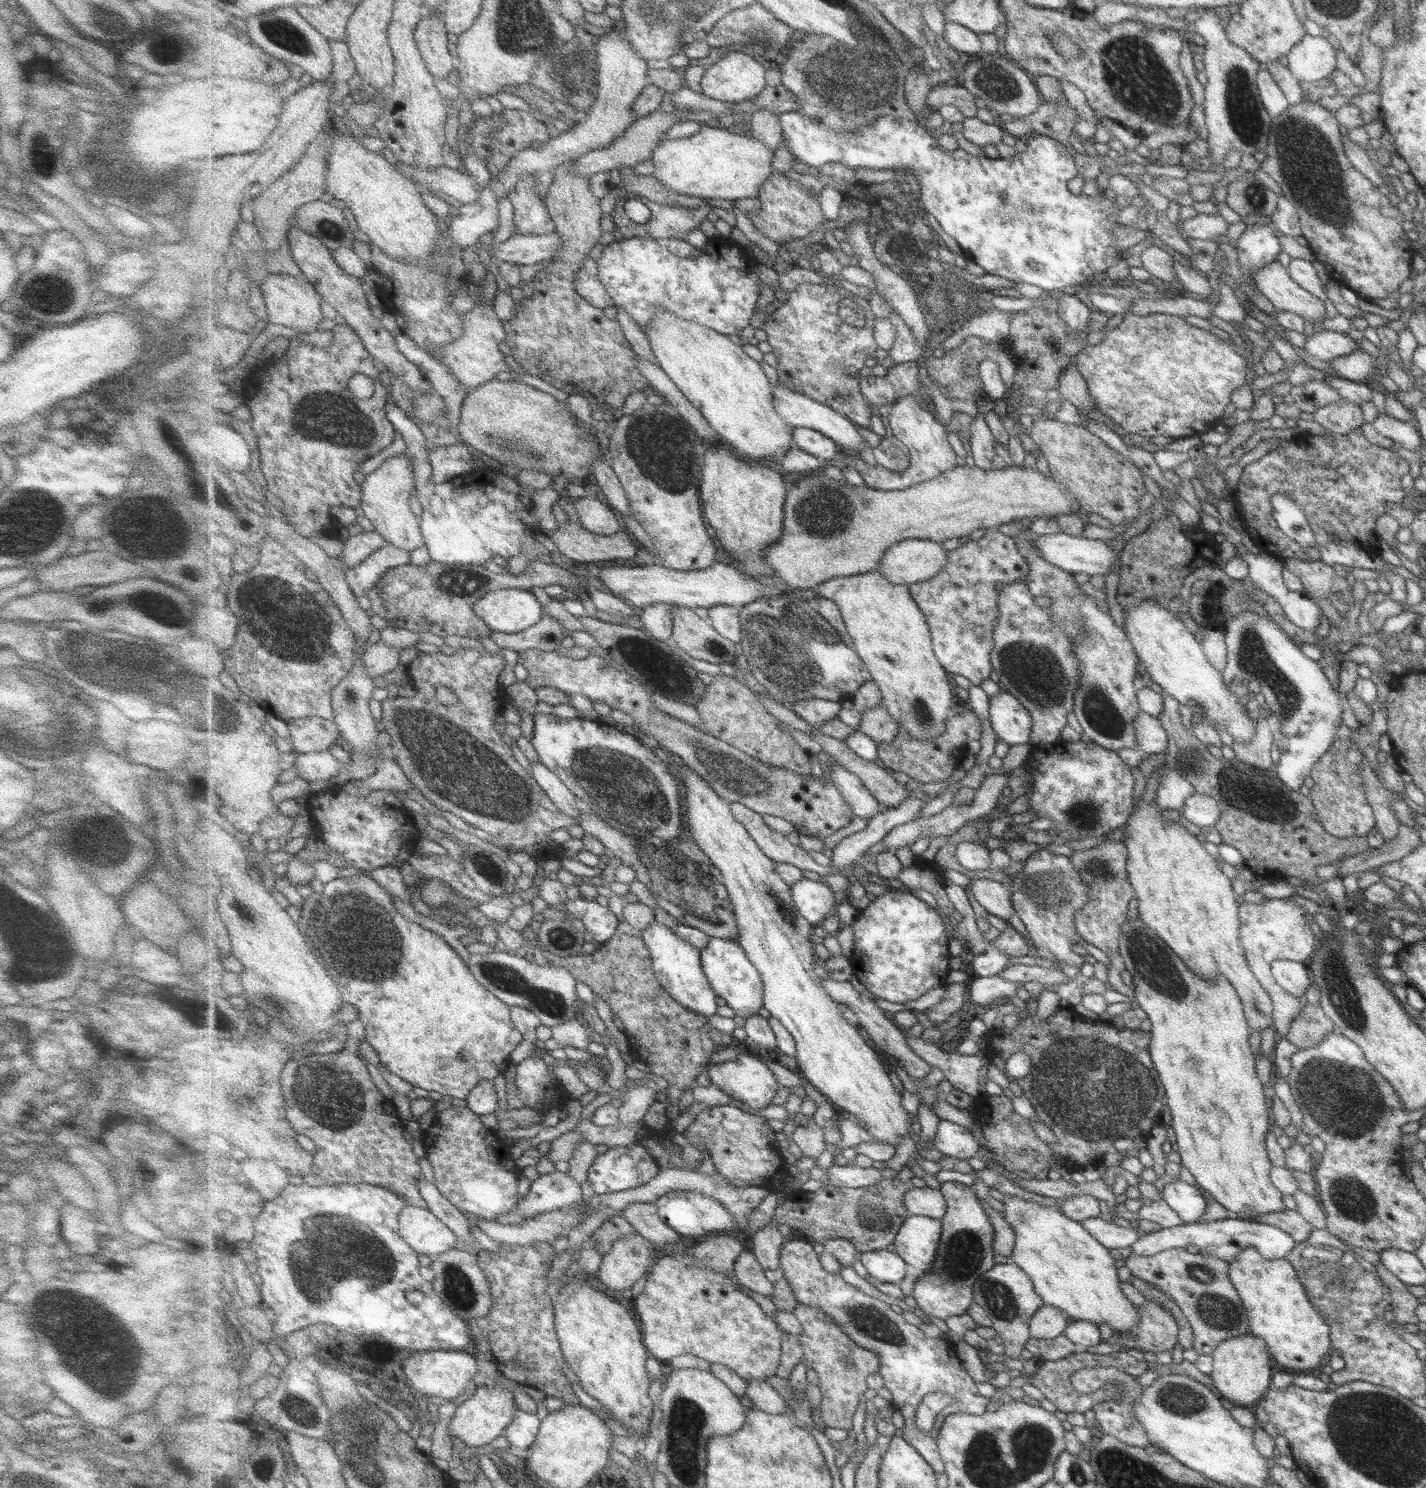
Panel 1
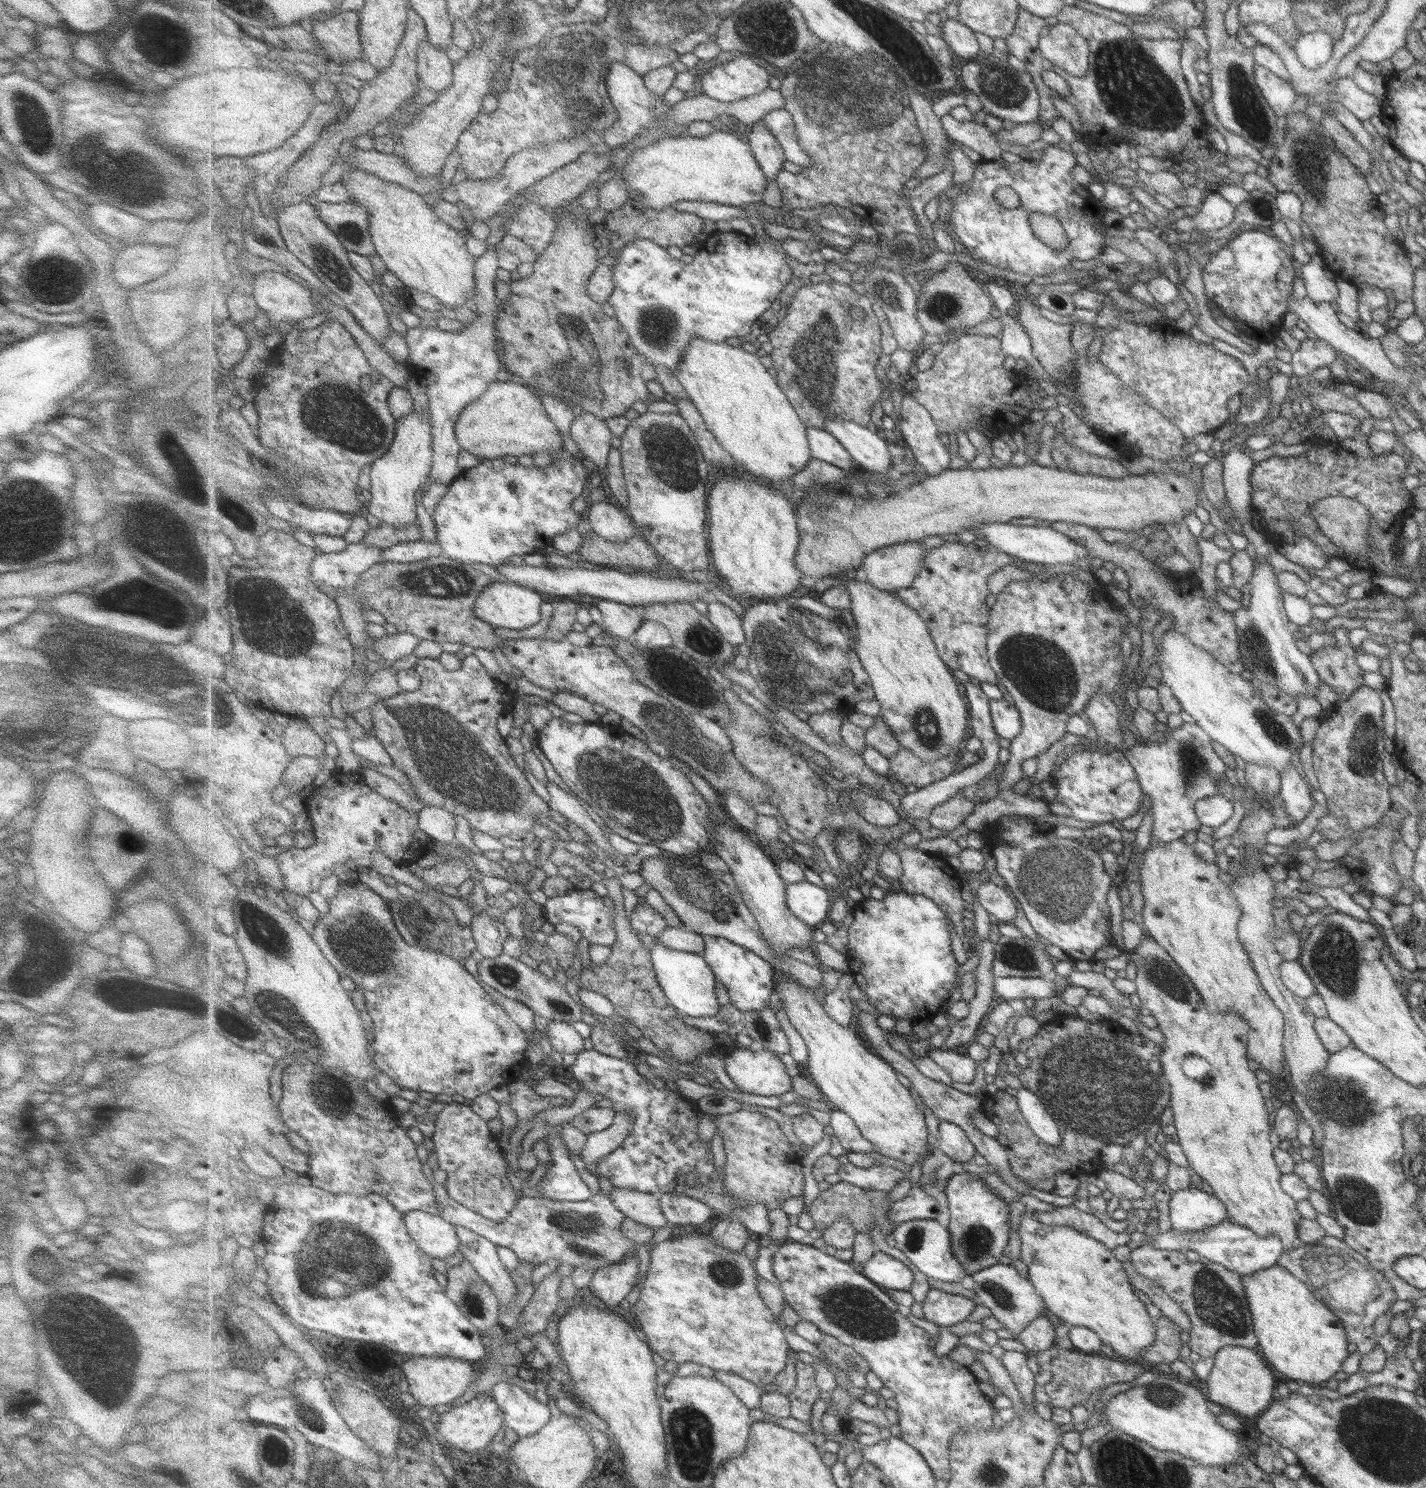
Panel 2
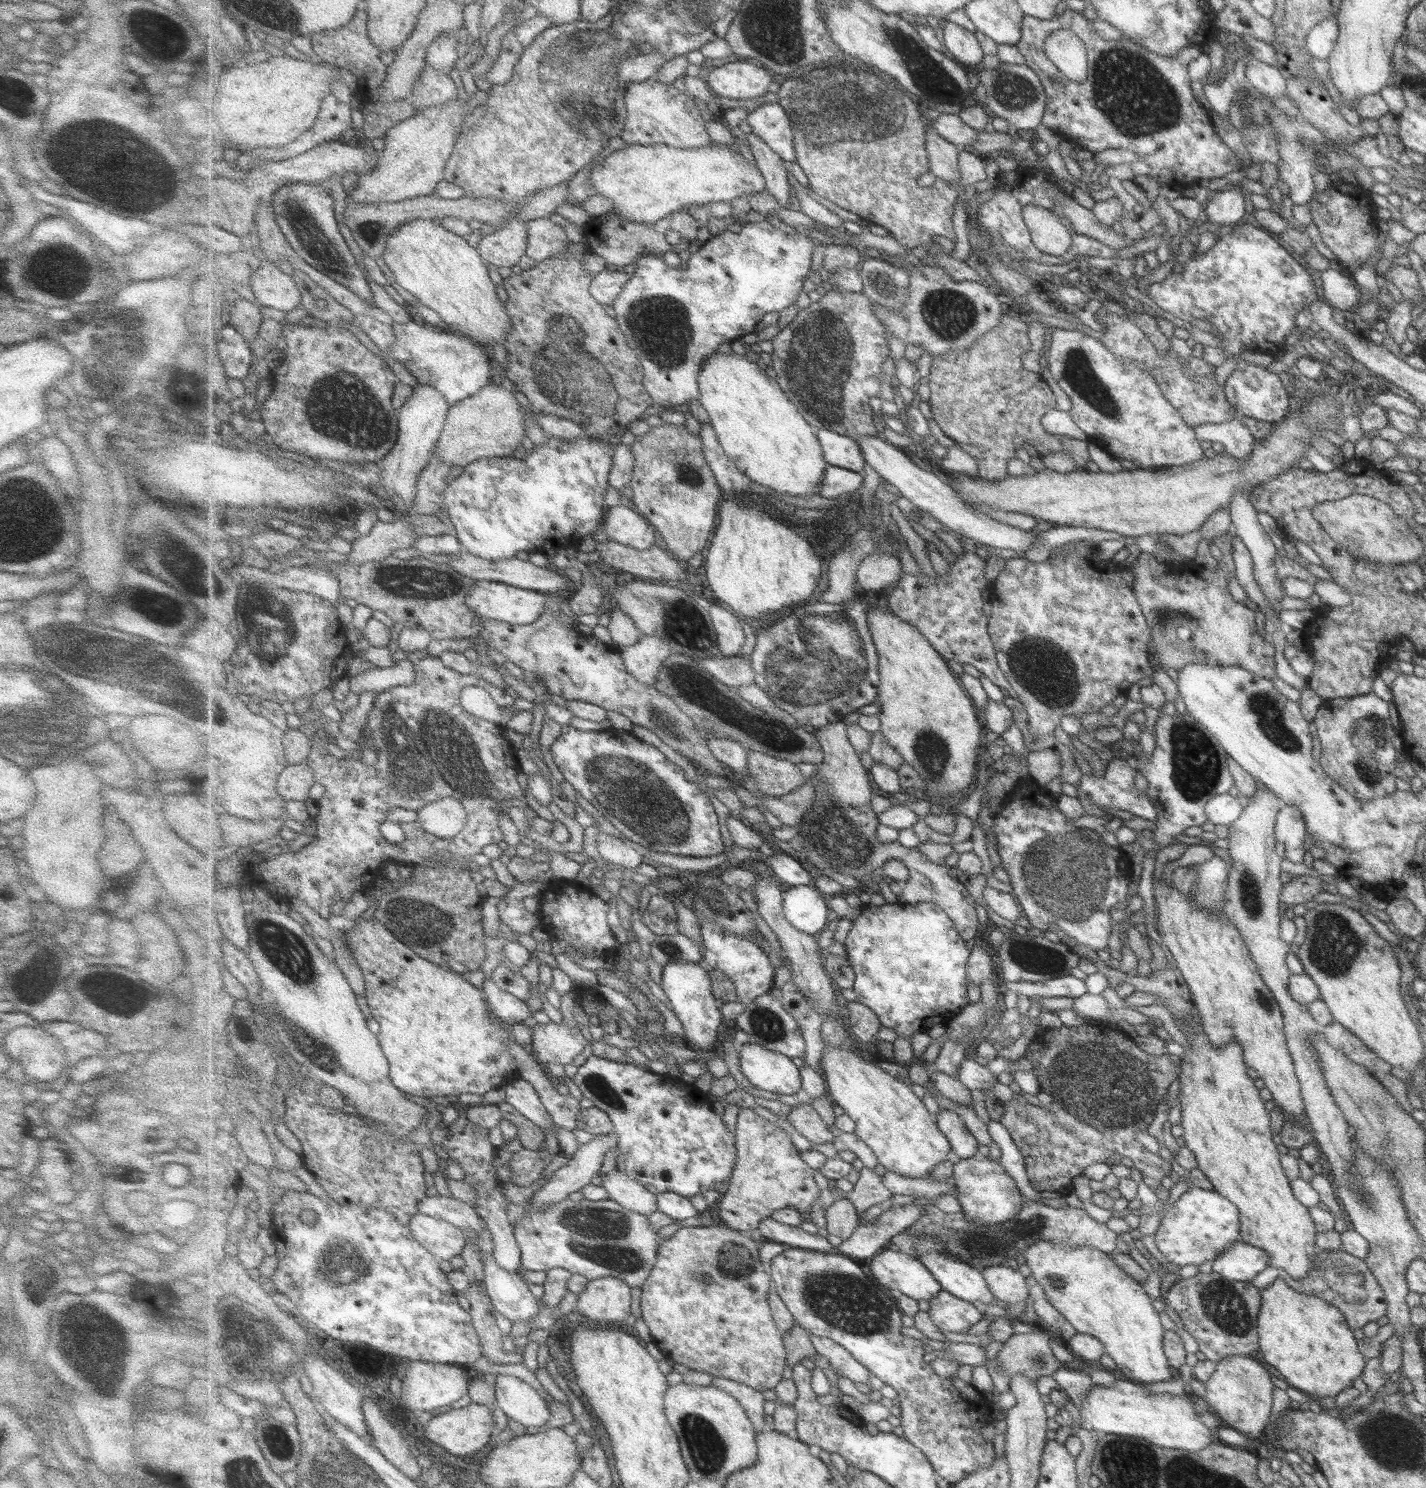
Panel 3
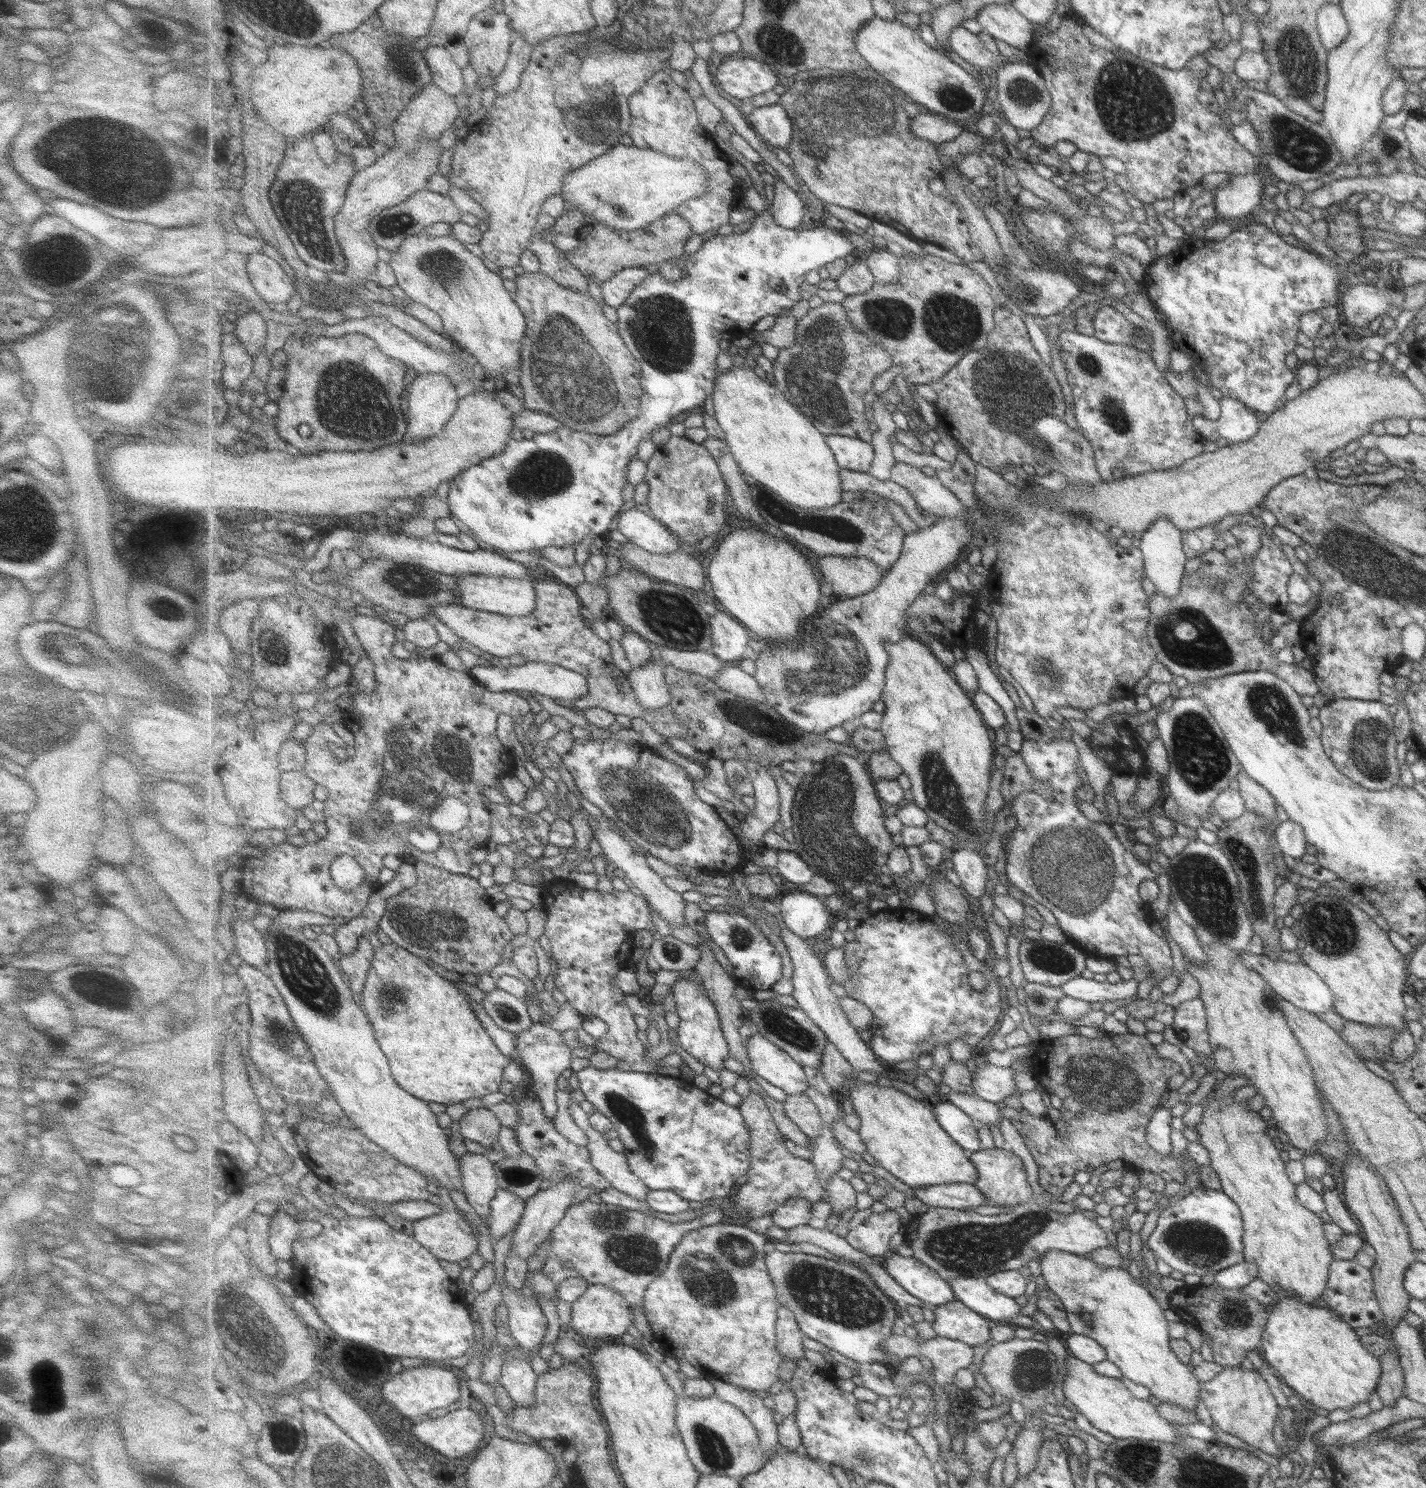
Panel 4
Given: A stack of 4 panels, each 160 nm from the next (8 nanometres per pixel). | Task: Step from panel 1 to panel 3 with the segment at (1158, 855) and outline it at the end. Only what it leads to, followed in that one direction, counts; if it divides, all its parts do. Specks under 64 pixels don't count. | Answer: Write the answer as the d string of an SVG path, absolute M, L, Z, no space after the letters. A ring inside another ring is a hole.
M1160 876L1151 886L1153 902L1157 904L1156 931L1187 985L1203 1034L1213 1048L1236 1042L1241 1047L1245 1066L1254 1070L1263 1088L1269 1090L1275 1108L1284 1118L1304 1124L1303 1101L1282 1032L1280 1008L1251 962L1239 933L1224 911L1200 908L1191 897L1179 895L1171 883L1167 888L1161 880Z

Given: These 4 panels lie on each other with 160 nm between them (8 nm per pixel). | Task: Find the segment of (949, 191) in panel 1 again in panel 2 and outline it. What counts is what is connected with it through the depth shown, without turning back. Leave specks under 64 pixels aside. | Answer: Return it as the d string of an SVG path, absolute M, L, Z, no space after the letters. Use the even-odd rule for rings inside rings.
M785 108L772 110L762 116L762 122L779 139L784 150L786 160L805 168L810 165L810 156L802 149L797 134L796 122L792 114ZM1061 144L1049 145L1042 151L1043 156L1038 161L1026 159L1023 163L1009 163L984 160L976 163L978 167L968 182L971 191L951 198L951 217L947 221L955 240L975 258L1033 278L1063 272L1073 260L1096 259L1106 246L1103 233L1098 229L1098 222L1104 213L1101 200L1091 195L1087 185L1079 184L1072 177L1074 168L1078 166L1075 153ZM1001 186L1010 186L1016 191L1020 199L1019 207L1009 209L997 202L995 192ZM1032 212L1057 217L1069 235L1069 246L1053 250L1039 240L1030 223Z

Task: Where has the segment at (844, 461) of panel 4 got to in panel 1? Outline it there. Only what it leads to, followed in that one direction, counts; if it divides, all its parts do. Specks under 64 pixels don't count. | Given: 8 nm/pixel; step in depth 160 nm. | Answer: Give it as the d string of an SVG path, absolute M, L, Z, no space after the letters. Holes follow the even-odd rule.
M797 427L794 430L794 441L799 449L826 463L835 460L835 456L841 450L838 444L825 433L810 428Z

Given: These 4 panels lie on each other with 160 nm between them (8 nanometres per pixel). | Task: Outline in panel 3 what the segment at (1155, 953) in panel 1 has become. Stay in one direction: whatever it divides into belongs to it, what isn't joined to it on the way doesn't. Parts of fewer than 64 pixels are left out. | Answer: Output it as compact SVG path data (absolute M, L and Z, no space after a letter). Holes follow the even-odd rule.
M1169 962L1167 964L1168 968L1163 971L1152 972L1151 977L1140 977L1140 976L1128 976L1127 980L1121 980L1121 982L1126 982L1130 984L1135 991L1147 993L1151 996L1155 996L1158 998L1160 1002L1159 1005L1164 1006L1171 1014L1173 1018L1173 1022L1176 1024L1177 1028L1186 1038L1189 1043L1189 1049L1185 1050L1185 1057L1180 1059L1180 1071L1178 1072L1178 1079L1180 1082L1179 1085L1179 1102L1181 1107L1180 1114L1180 1124L1181 1128L1183 1128L1183 1132L1181 1138L1184 1140L1184 1146L1187 1147L1195 1157L1196 1166L1205 1176L1209 1179L1209 1182L1212 1184L1213 1191L1219 1193L1219 1196L1226 1198L1231 1204L1234 1204L1238 1210L1238 1221L1239 1221L1239 1232L1240 1232L1240 1240L1241 1243L1245 1243L1247 1245L1251 1245L1253 1247L1258 1247L1265 1252L1267 1255L1267 1267L1274 1267L1281 1271L1281 1274L1287 1276L1287 1278L1299 1280L1303 1279L1305 1276L1309 1276L1311 1269L1313 1269L1313 1259L1315 1259L1315 1254L1318 1251L1315 1247L1315 1226L1311 1224L1311 1220L1309 1220L1308 1208L1303 1206L1298 1200L1295 1200L1295 1197L1292 1195L1289 1180L1283 1174L1279 1157L1280 1154L1277 1153L1277 1149L1275 1149L1275 1144L1271 1141L1271 1135L1269 1133L1269 1117L1268 1111L1263 1107L1264 1101L1259 1097L1258 1090L1253 1085L1253 1080L1247 1077L1245 1070L1247 1067L1242 1059L1241 1047L1236 1042L1228 1042L1224 1044L1224 1046L1220 1046L1220 1048L1213 1048L1208 1042L1207 1037L1203 1032L1199 1033L1191 1023L1187 1023L1185 1021L1185 1017L1190 1015L1190 1006L1192 1005L1191 999L1189 998L1187 985L1183 982L1182 976L1178 973L1178 970L1174 965L1171 965Z

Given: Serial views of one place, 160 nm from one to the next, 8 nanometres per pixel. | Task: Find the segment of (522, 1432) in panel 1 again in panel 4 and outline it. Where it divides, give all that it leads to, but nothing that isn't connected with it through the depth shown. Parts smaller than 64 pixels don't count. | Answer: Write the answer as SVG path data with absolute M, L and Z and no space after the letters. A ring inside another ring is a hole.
M509 1357L502 1368L499 1380L507 1391L515 1407L527 1407L533 1402L536 1384L539 1382L537 1372L528 1361Z

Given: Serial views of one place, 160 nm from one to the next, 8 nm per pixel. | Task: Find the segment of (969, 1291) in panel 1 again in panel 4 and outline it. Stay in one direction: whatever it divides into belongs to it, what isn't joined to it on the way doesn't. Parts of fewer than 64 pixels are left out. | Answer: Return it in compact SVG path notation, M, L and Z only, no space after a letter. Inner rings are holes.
M984 1149L972 1153L971 1160L978 1168L979 1176L975 1185L981 1190L990 1206L1014 1206L1023 1205L1033 1200L1035 1194L1027 1180L1027 1170L1023 1160L1012 1151L1004 1149ZM959 1300L933 1308L933 1311L933 1325L939 1337L961 1341L969 1346L981 1346L992 1340L992 1322L974 1309L965 1307Z

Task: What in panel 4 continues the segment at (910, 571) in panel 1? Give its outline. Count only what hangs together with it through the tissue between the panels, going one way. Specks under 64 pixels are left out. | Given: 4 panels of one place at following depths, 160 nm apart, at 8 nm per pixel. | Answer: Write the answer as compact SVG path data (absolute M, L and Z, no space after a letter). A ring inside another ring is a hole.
M819 556L817 568L838 599L874 591L886 572L874 560L861 557Z

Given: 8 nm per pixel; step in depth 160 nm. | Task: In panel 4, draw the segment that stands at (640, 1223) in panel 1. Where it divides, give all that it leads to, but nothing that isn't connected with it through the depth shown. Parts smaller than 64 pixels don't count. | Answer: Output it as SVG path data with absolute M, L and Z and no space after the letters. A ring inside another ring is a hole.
M573 1098L569 1100L569 1113L575 1125L588 1137L586 1146L590 1150L594 1167L611 1181L613 1188L631 1198L646 1201L650 1188L632 1171L625 1152L617 1152L609 1146L609 1139L605 1139L602 1132L592 1127L590 1114L581 1108L579 1102L573 1101Z

